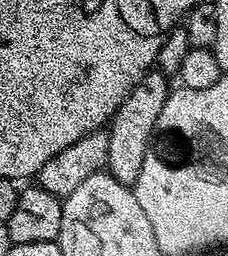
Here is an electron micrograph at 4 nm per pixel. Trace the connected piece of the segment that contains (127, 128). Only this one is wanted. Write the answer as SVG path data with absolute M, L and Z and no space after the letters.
M160 68L149 70L148 74L134 88L134 92L120 105L120 110L110 123L109 156L107 173L115 176L123 186L135 187L140 181L144 162L150 157L150 147L154 142L158 118L170 93L168 78Z

